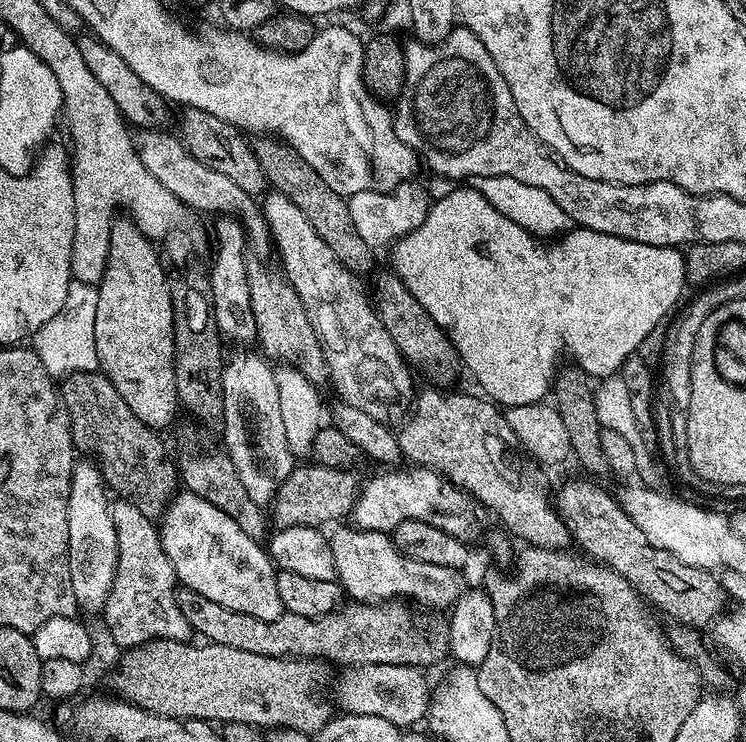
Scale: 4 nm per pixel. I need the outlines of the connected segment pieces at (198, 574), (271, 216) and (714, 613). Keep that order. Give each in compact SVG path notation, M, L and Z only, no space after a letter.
M180 490L172 497L158 527L166 558L170 558L177 581L187 591L202 594L210 598L210 602L218 602L218 606L226 606L230 610L248 614L250 618L262 618L262 622L274 622L284 615L282 598L278 598L277 565L266 551L265 545L250 538L250 534L246 534L246 530L242 530L242 526L238 526L238 522L234 522L230 514L218 510L218 506L206 502L206 498L198 494Z
M269 191L263 197L262 209L275 247L280 247L283 275L298 294L324 351L331 387L336 387L343 403L370 414L378 423L399 425L414 403L413 369L385 330L373 301L364 297L356 281L359 279L334 258L334 250L318 238L318 230L310 226L306 214L286 194Z
M566 481L561 486L560 493L557 496L555 493L554 507L567 526L569 537L581 548L579 551L597 565L611 568L613 572L626 578L626 582L630 582L641 600L653 609L661 608L666 615L676 619L673 621L693 630L700 630L703 624L711 625L725 611L724 587L711 571L686 566L686 562L678 562L674 554L654 546L625 514L617 499L602 489L595 488L590 481Z

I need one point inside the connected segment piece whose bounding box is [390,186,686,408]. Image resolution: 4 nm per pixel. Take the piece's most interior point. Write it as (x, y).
(509, 304)

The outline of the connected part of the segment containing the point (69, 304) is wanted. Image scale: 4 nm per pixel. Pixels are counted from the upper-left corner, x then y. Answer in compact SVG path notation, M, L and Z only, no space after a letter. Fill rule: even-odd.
M73 279L68 284L66 301L62 310L54 314L48 322L33 335L32 349L38 354L48 374L63 378L76 372L92 372L99 369L97 347L94 343L94 317L97 313L99 289L88 283Z

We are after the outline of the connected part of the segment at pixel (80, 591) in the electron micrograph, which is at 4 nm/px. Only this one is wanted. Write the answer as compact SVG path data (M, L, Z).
M77 463L72 469L72 485L68 499L68 565L70 578L77 605L89 604L96 610L103 609L106 598L110 594L110 586L114 582L114 574L118 566L118 534L114 530L112 504L110 503L109 489L104 483L104 475L95 463Z

